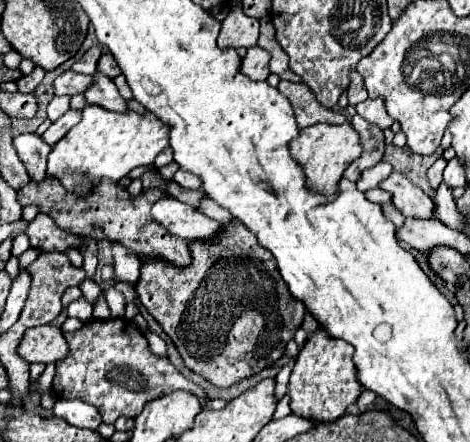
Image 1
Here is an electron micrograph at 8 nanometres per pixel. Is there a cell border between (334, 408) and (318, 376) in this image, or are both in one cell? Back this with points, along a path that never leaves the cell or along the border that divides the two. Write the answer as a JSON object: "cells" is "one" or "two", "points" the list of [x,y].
{"cells":"one","points":[[337,393]]}

